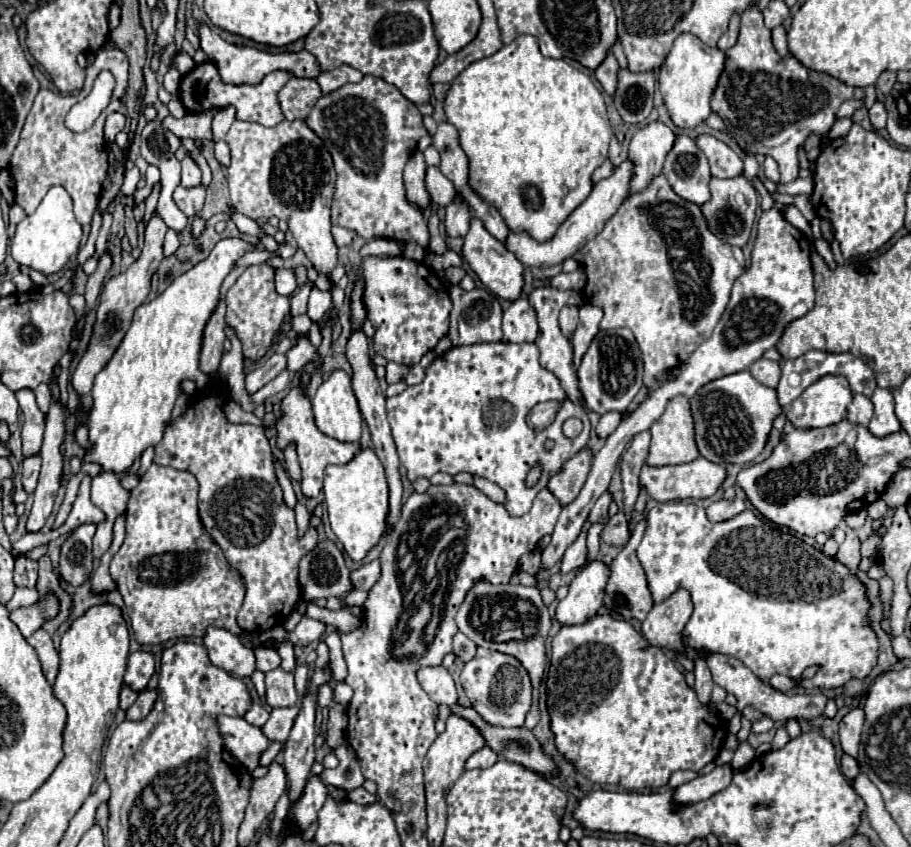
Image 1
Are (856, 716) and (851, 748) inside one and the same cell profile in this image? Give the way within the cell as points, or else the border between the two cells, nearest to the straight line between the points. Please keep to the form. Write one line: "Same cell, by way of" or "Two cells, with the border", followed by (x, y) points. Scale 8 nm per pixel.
Same cell, by way of (855, 732)

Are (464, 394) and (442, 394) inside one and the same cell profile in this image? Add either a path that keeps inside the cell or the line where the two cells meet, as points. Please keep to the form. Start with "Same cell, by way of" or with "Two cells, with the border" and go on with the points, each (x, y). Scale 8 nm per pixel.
Same cell, by way of (452, 395)

